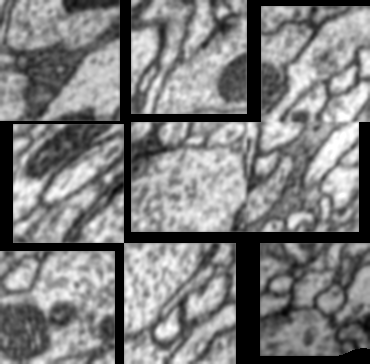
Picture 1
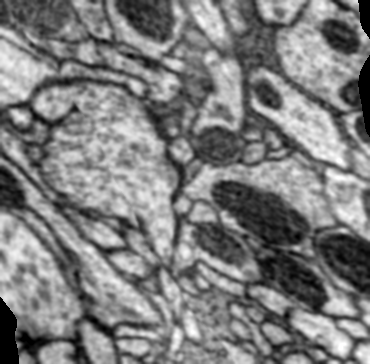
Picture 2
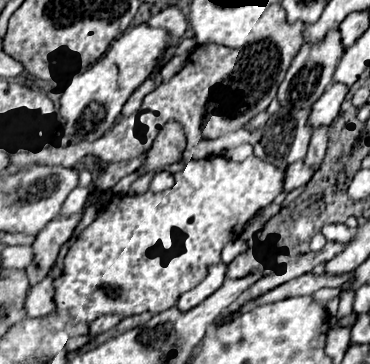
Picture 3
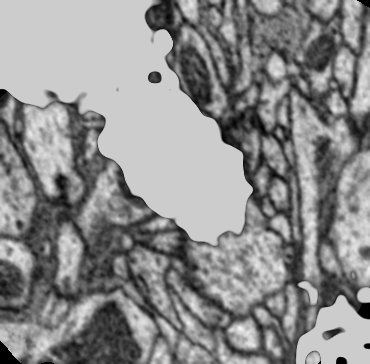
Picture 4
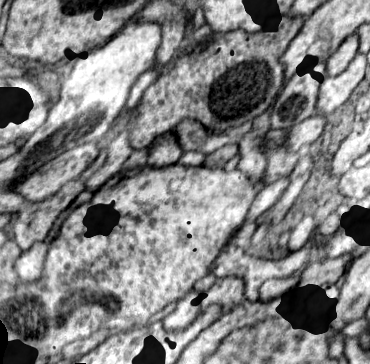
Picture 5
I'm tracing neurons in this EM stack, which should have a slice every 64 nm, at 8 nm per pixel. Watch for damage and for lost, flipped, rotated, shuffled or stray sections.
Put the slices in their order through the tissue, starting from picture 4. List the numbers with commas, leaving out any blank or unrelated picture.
4, 2, 3, 5, 1

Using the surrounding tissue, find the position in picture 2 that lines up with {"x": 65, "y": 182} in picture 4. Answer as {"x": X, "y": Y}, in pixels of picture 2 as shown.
{"x": 271, "y": 101}

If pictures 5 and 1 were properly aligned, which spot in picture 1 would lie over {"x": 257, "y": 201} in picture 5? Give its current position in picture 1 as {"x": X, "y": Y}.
{"x": 247, "y": 186}

